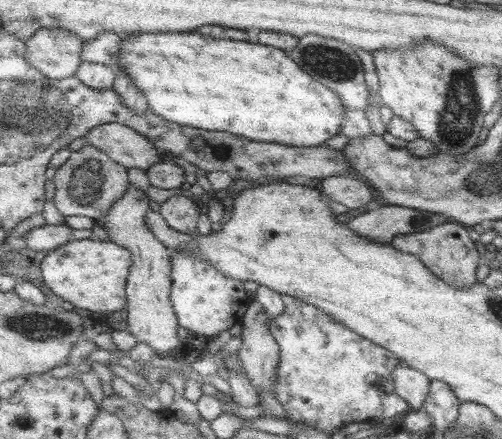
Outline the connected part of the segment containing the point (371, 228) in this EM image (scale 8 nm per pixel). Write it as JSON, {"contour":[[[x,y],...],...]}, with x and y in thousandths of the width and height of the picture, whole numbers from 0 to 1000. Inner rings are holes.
{"contour":[[[759,465],[685,508],[711,540],[779,558],[787,535],[851,528],[890,508],[890,494],[873,485],[807,469]]]}

